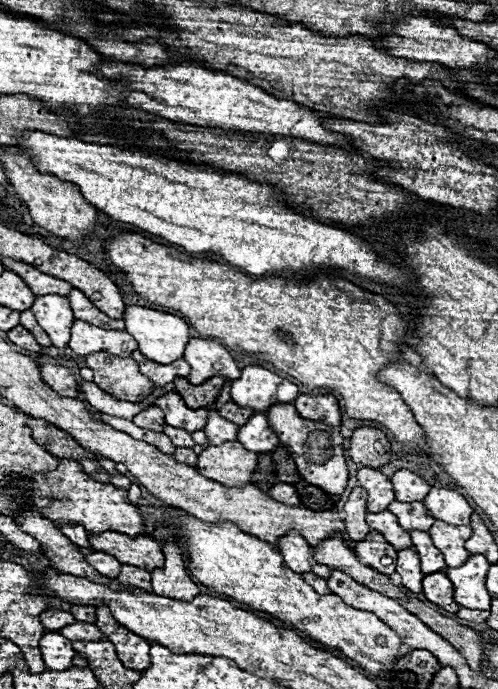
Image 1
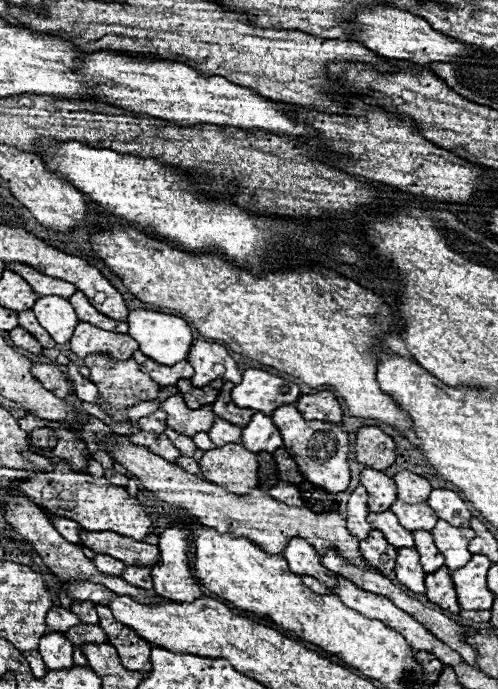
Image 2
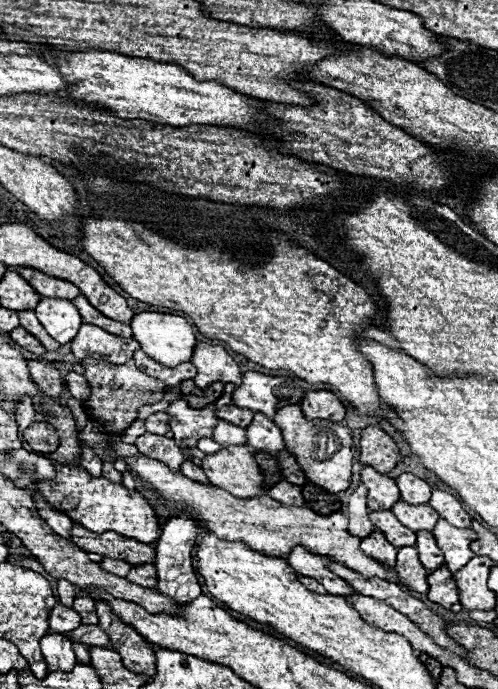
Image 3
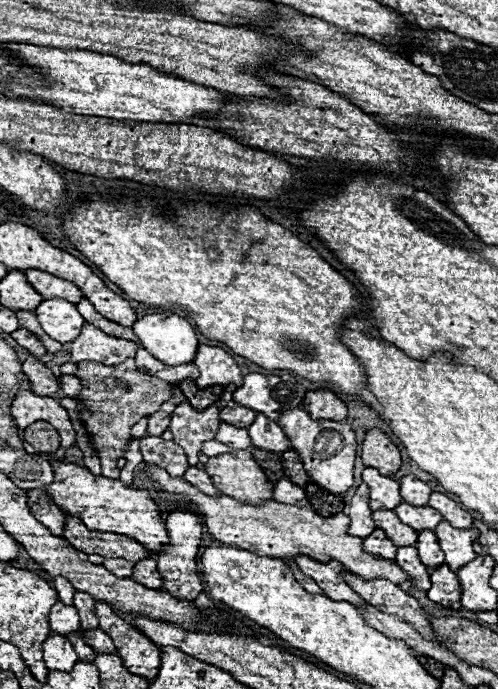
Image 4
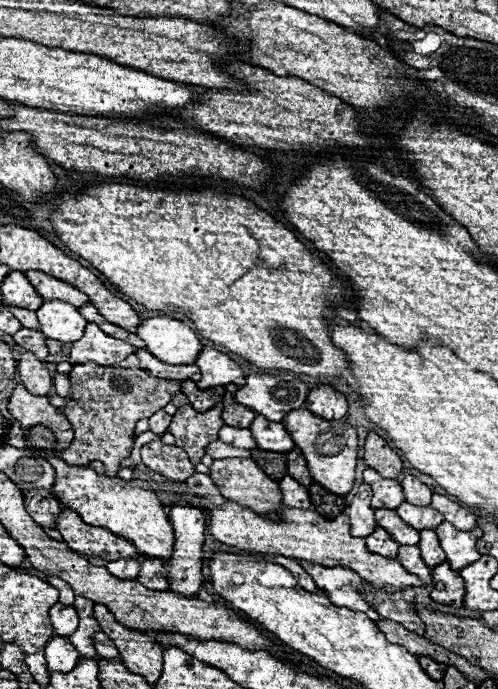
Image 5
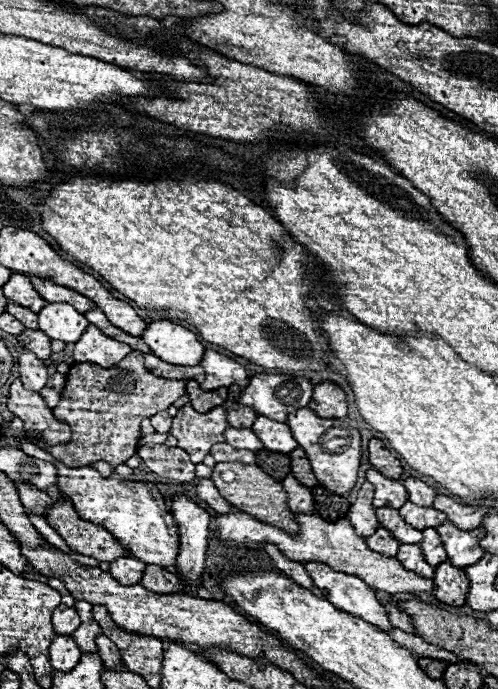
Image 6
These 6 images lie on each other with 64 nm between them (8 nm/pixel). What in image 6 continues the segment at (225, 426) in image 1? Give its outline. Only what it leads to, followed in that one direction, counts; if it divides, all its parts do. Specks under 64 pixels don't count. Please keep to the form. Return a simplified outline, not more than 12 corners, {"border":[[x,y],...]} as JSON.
{"border":[[228,428],[226,442],[240,450],[258,452],[260,438],[248,428]]}

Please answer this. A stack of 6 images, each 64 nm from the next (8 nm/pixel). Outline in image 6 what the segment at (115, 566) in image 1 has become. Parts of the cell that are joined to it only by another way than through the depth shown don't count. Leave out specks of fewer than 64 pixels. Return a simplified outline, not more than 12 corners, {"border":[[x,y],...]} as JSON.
{"border":[[134,558],[110,562],[120,584],[140,584],[146,564]]}

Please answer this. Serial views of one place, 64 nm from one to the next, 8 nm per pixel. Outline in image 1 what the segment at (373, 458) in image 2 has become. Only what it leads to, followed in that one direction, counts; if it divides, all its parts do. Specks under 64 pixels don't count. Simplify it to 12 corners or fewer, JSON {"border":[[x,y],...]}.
{"border":[[356,428],[350,458],[368,468],[390,462],[390,442],[376,428]]}

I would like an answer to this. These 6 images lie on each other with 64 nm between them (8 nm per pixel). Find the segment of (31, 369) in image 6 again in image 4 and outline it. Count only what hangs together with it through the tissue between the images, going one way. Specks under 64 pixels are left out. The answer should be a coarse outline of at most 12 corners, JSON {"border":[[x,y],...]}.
{"border":[[26,356],[22,372],[36,396],[56,396],[58,378],[46,364]]}

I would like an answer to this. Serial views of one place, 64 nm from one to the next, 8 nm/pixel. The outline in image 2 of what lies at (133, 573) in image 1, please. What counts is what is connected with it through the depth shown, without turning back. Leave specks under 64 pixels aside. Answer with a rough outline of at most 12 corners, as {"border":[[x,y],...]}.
{"border":[[126,566],[122,578],[144,590],[152,590],[150,566]]}

